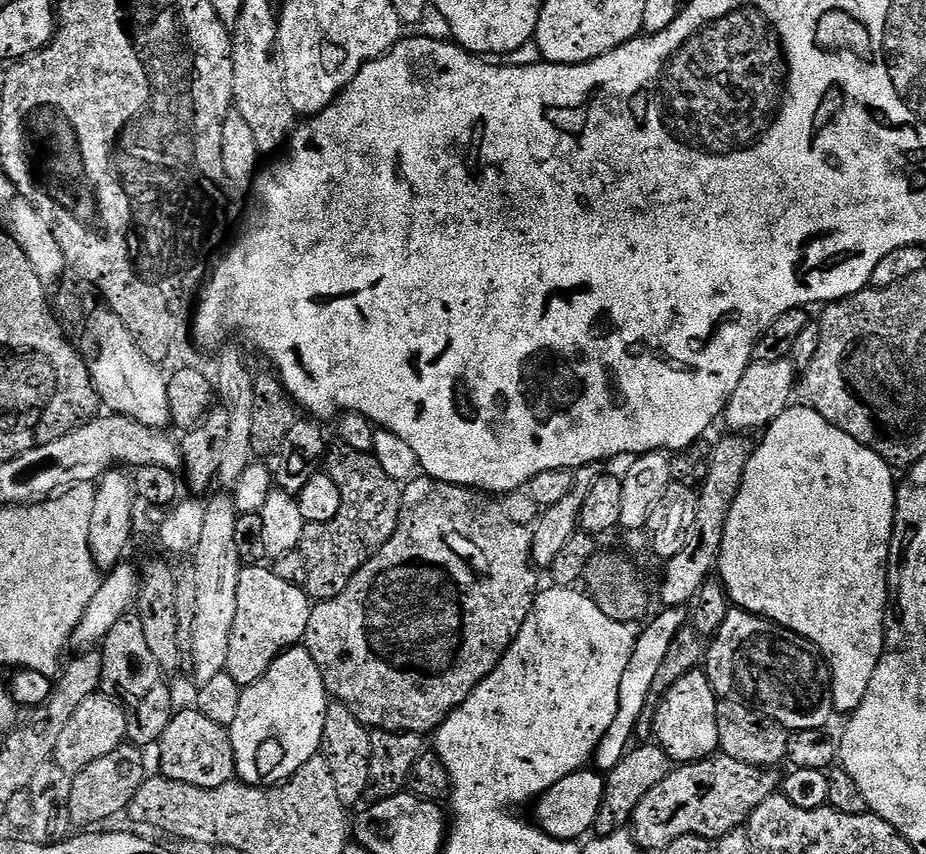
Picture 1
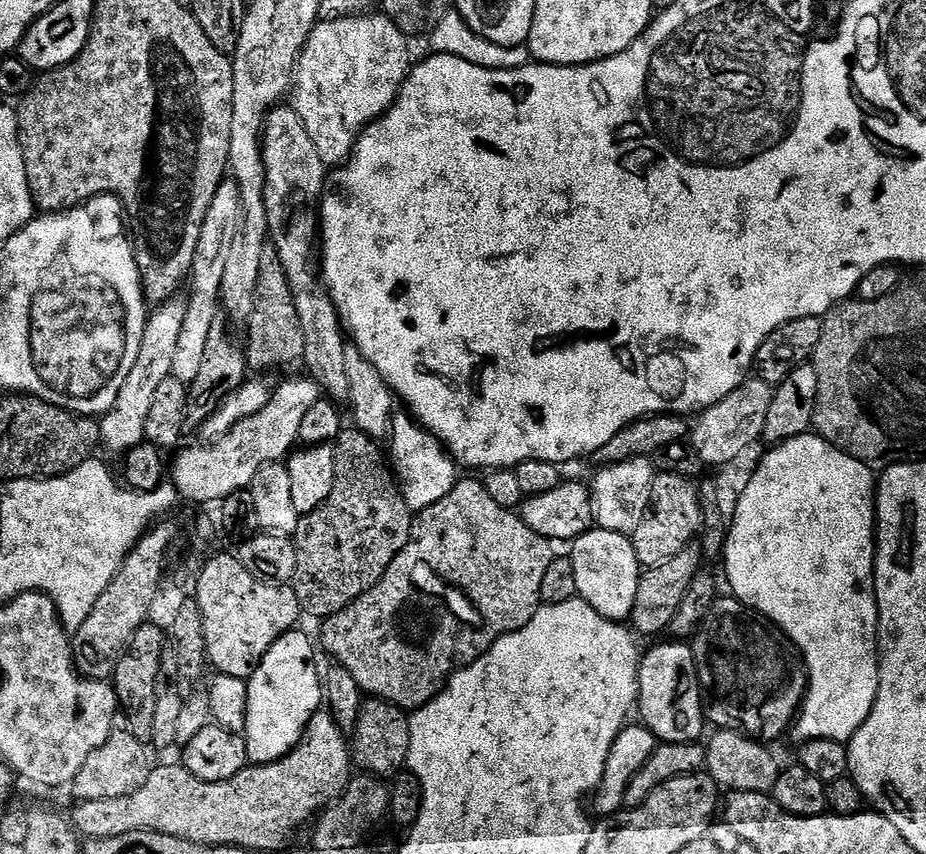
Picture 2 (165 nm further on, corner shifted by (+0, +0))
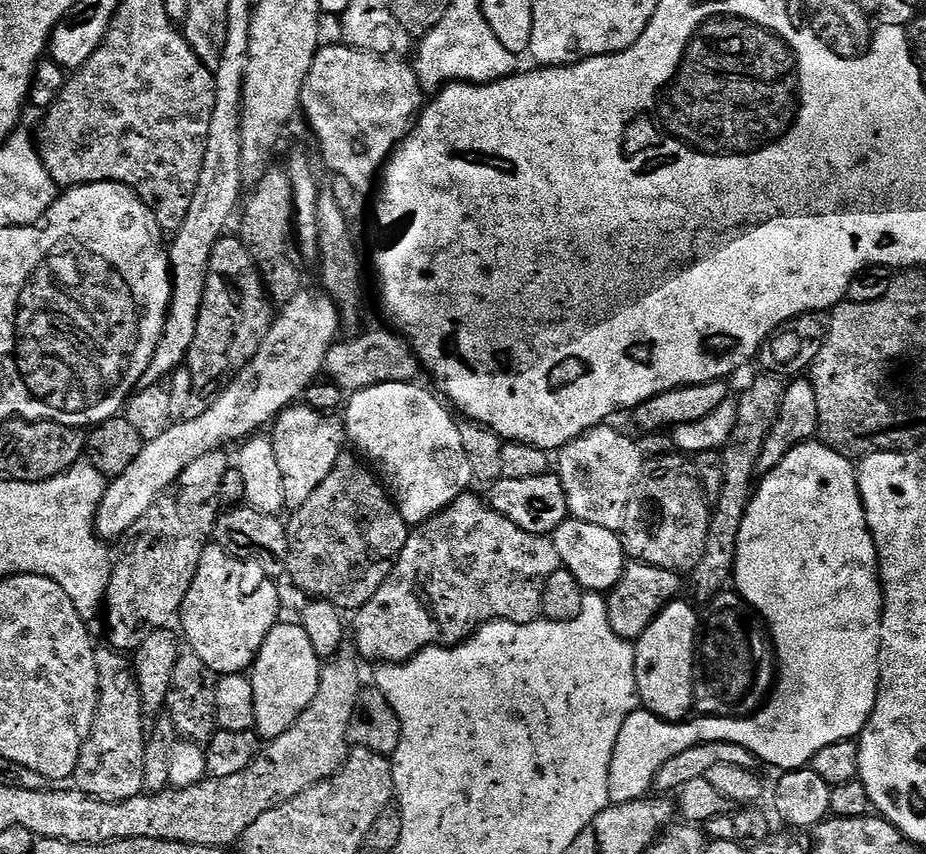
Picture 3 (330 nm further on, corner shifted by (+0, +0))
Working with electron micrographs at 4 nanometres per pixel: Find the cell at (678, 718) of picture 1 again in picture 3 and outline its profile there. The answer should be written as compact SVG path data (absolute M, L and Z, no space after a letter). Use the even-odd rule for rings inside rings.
M684 598L667 604L646 626L646 630L634 642L634 674L636 694L643 711L653 712L660 720L680 720L694 708L692 695L696 685L696 633L700 616Z

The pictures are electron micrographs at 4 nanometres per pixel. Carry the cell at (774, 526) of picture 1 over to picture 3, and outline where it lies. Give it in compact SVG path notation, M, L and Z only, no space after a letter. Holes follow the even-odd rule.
M805 442L798 444L796 447L785 453L783 457L775 461L774 466L768 472L768 477L764 481L757 483L755 485L754 491L751 493L750 499L748 501L748 506L744 510L744 517L740 522L740 529L738 530L738 536L736 538L736 559L732 562L731 575L734 577L734 584L736 580L735 591L738 593L741 601L749 609L753 608L758 615L764 616L764 620L768 623L768 628L766 627L767 635L770 637L770 643L774 649L774 660L778 665L778 675L774 680L774 687L770 693L770 699L757 711L755 714L745 714L739 718L735 716L705 716L702 722L696 728L696 732L637 732L637 730L631 730L626 734L618 734L620 743L614 748L614 755L616 755L616 761L610 762L610 774L608 775L608 798L612 804L625 804L626 802L634 802L635 800L645 799L649 795L650 789L653 787L658 770L662 766L666 766L666 762L670 762L670 758L674 758L674 754L682 754L682 750L690 750L690 746L698 746L699 744L736 744L740 748L745 748L746 751L751 752L753 756L756 757L757 761L769 764L772 768L780 768L784 772L792 772L795 768L806 768L809 767L814 758L814 754L818 754L818 750L822 750L822 746L830 746L830 742L842 742L843 740L856 740L860 733L863 732L864 728L868 724L868 719L870 714L874 710L876 705L876 691L880 685L880 641L878 639L880 634L880 613L882 611L882 593L880 591L880 582L878 579L878 565L876 563L876 547L872 544L872 535L868 532L868 524L864 520L864 504L860 501L860 491L856 486L856 471L854 469L854 464L851 459L842 454L838 454L834 450L830 450L825 446L825 444L819 442Z

